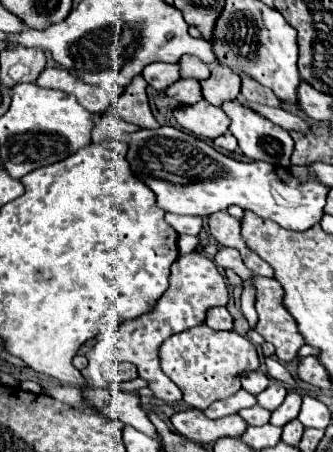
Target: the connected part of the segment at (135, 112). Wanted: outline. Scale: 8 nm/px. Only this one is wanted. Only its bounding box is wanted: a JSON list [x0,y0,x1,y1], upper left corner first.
[115,75,159,129]

